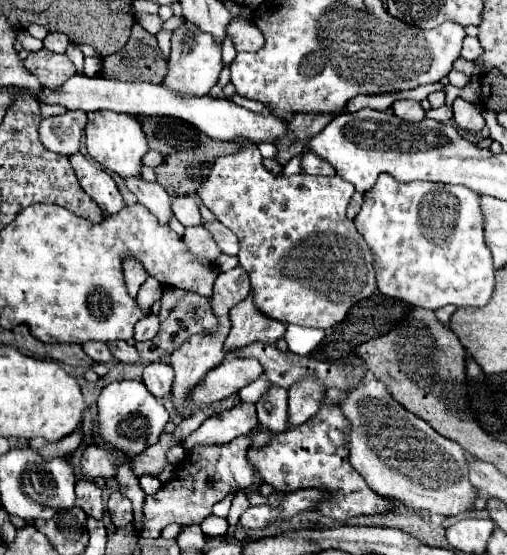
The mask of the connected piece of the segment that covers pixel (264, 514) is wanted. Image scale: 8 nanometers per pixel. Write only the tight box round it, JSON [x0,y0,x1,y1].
[239,504,277,530]

